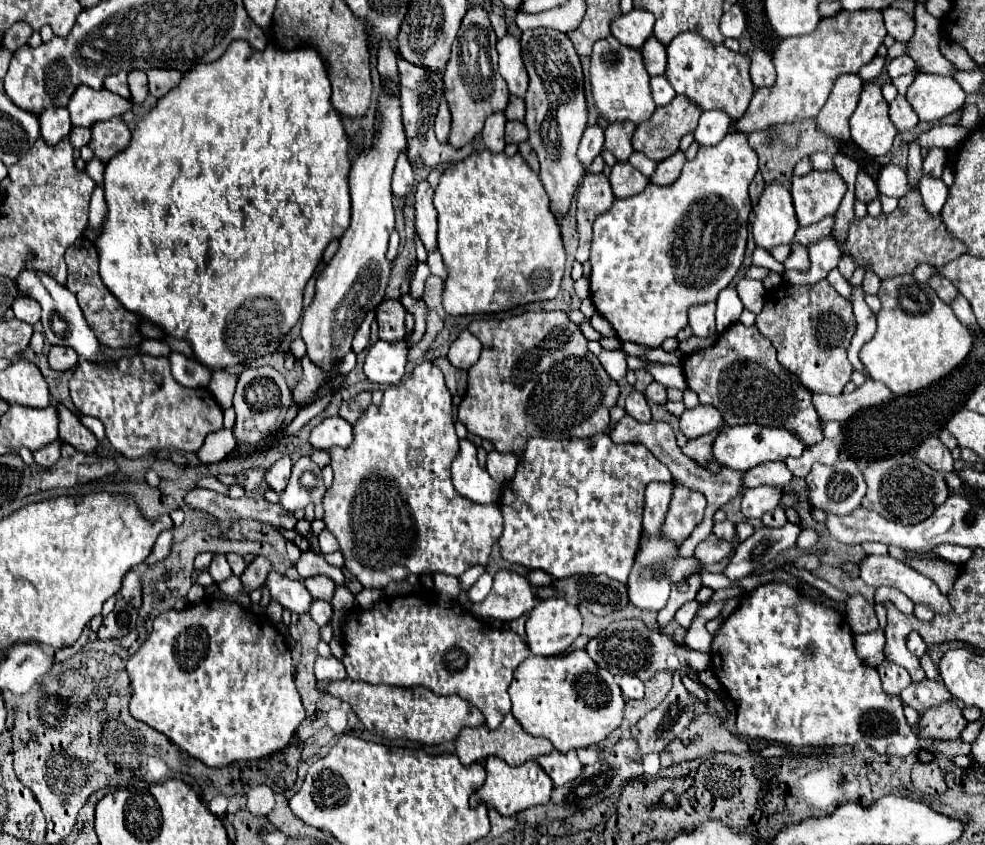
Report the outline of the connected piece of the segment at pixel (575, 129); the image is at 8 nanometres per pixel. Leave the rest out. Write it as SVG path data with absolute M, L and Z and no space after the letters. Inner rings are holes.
M530 29L522 33L520 43L522 59L530 77L528 91L524 95L524 123L530 131L528 141L540 159L540 179L550 197L550 211L554 213L554 217L562 219L570 209L574 191L586 175L586 169L576 155L580 137L588 121L584 75L578 53L564 33L554 29Z

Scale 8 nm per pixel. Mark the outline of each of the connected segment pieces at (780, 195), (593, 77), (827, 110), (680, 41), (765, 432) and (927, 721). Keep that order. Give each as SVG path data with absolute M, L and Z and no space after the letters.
M768 183L752 213L750 225L756 245L770 249L780 243L792 243L798 223L790 191L782 183Z
M606 37L594 45L592 51L592 65L590 65L590 81L592 81L592 93L598 107L598 113L612 121L630 119L632 123L642 123L650 119L656 105L650 91L650 75L644 67L642 53L638 49L620 45L616 37Z
M858 73L840 75L836 79L826 107L822 107L822 111L816 117L818 127L822 127L822 131L826 131L832 139L836 139L836 141L850 139L848 121L856 109L862 85L864 85L864 81L860 79Z
M682 33L668 45L666 77L678 95L686 95L690 101L698 103L702 111L722 109L736 121L746 113L754 93L748 65L750 57L746 53L734 53L726 45L714 45L698 33Z
M738 425L724 427L718 439L714 441L714 457L734 471L748 471L766 461L784 461L786 457L800 457L804 443L794 437L784 427L762 427L762 425Z
M954 701L930 707L920 717L920 735L930 739L956 739L966 727L962 709Z

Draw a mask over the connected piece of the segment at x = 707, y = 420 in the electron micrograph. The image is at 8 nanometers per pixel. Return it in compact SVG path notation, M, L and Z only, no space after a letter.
M696 405L694 409L686 409L680 417L680 429L688 439L708 435L710 431L722 425L722 415L712 405Z

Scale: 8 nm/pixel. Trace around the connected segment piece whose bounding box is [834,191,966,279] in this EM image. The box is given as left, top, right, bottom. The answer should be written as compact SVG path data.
M910 191L908 195L904 195L896 211L890 215L880 213L878 217L866 215L864 219L854 219L846 233L846 241L840 241L836 237L834 241L842 253L848 253L854 259L856 267L864 271L870 269L880 279L892 279L904 273L912 273L920 263L942 267L942 263L948 263L966 253L966 245L946 229L942 217L932 215L924 209L918 191Z

